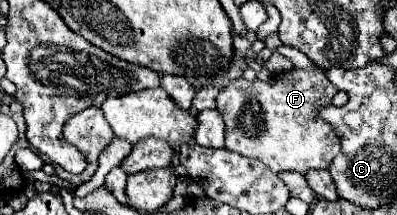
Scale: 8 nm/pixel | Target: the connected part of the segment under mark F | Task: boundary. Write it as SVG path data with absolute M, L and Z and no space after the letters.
M291 69L287 73L275 75L273 83L265 83L255 79L253 83L239 77L231 81L219 95L217 95L217 111L223 115L225 121L225 147L237 151L245 157L255 157L265 163L271 171L299 171L305 173L309 169L327 169L335 155L341 149L339 137L333 133L331 125L327 125L321 117L317 117L317 107L331 105L333 95L337 93L335 85L327 81L323 69L305 71L305 69Z

